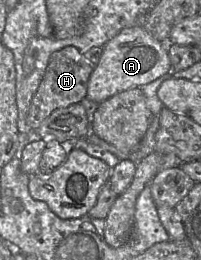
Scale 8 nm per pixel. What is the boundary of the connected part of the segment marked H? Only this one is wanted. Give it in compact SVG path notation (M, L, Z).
M67 46L52 53L41 83L30 104L26 118L30 129L36 131L54 110L80 103L86 97L88 80L93 68L94 66L74 46Z

